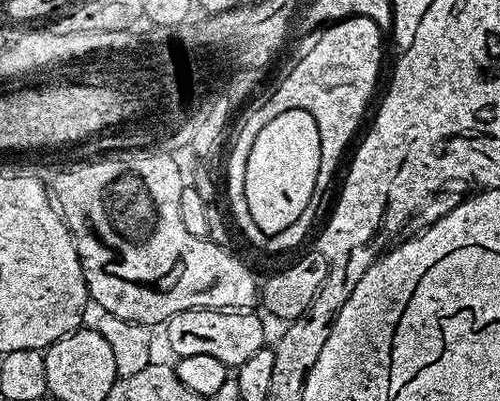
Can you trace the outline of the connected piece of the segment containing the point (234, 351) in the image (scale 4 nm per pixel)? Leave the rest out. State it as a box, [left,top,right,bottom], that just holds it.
[168,309,266,369]

